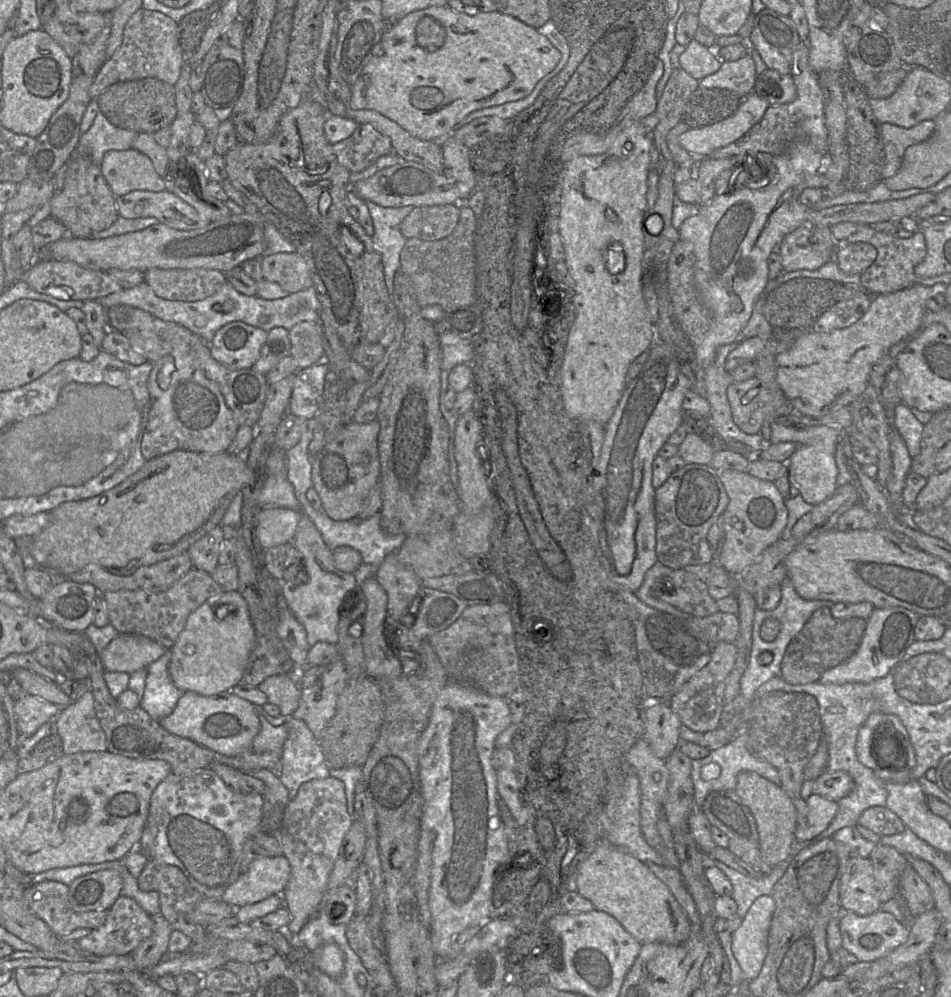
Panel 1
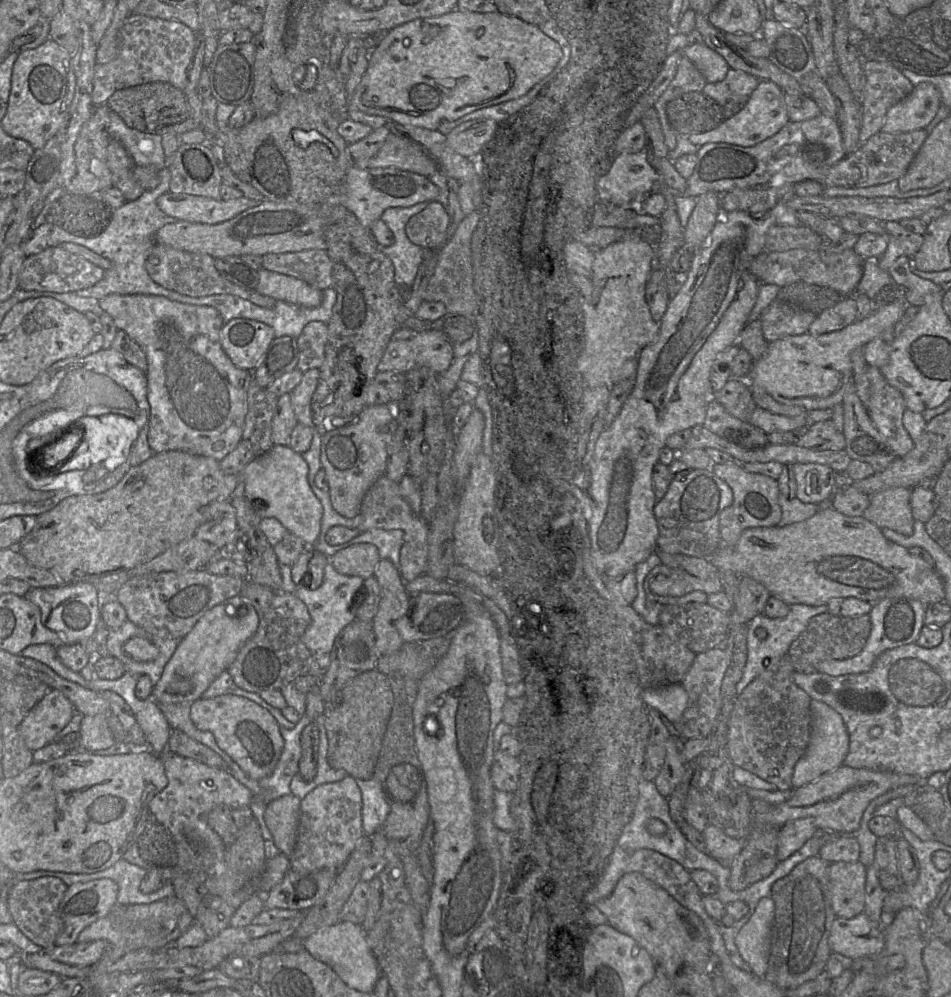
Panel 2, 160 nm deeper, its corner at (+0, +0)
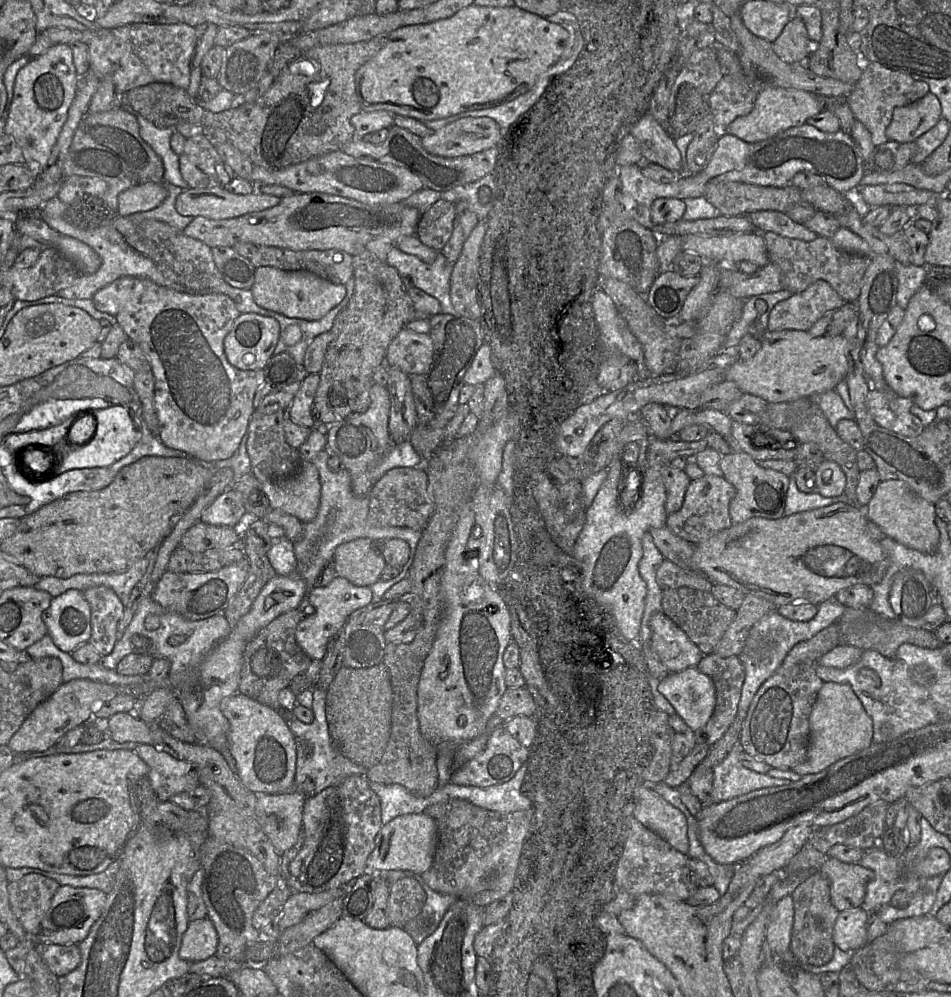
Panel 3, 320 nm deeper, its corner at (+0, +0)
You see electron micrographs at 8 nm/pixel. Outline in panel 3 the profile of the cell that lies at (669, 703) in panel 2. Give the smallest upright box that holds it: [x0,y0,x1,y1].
[658,667,714,731]

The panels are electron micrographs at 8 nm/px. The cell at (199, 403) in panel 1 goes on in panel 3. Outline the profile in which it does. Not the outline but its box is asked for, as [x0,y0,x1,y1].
[92,276,264,463]

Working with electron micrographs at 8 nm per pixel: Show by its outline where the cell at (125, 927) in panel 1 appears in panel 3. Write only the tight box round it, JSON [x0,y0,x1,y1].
[35,943,81,978]

